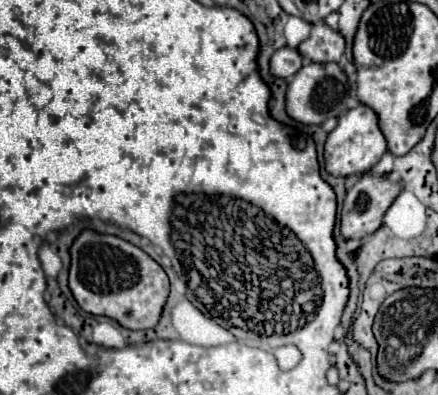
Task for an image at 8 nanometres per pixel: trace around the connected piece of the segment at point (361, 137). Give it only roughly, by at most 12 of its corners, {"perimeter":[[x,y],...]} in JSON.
{"perimeter":[[378,114],[340,116],[324,148],[332,176],[368,172],[388,144]]}

